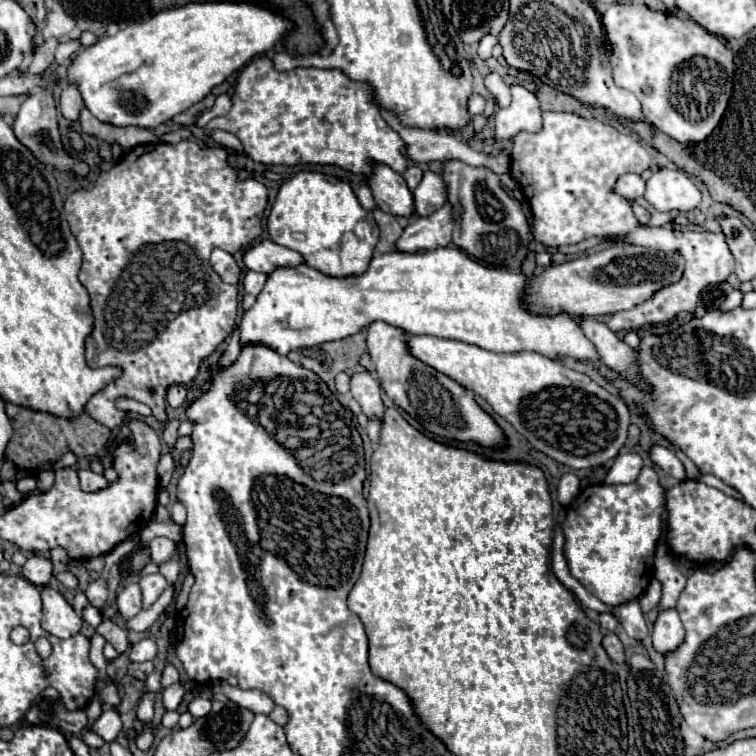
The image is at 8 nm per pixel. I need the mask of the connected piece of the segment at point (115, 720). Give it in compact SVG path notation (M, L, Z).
M106 710L92 726L90 730L94 730L98 736L102 736L106 742L112 742L118 736L118 730L122 728L122 720L118 716L116 710Z

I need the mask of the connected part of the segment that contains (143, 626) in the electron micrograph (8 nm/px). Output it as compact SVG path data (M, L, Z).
M168 586L168 588L164 590L164 594L158 598L158 602L156 602L152 608L142 610L140 614L136 614L134 618L128 620L128 630L134 630L134 632L144 632L144 630L148 630L148 628L158 620L158 616L170 606L172 598L174 598L174 586Z

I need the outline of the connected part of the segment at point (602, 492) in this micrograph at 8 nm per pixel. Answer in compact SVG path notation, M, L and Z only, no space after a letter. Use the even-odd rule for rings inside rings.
M644 466L638 480L630 484L588 486L568 506L566 522L562 524L566 536L564 556L570 574L604 604L620 606L636 600L652 580L652 562L662 532L664 506L666 490L650 466Z

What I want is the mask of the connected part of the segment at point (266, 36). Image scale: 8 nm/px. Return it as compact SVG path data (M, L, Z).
M204 2L204 4L186 4L186 6L180 6L180 8L170 8L170 10L162 10L158 14L154 14L150 20L146 22L140 22L140 24L132 24L132 26L126 26L124 30L120 30L118 34L114 36L106 36L102 40L98 40L96 44L84 48L80 54L76 54L72 58L72 64L68 66L68 80L70 84L76 84L76 88L80 90L82 94L82 100L84 100L84 106L100 120L100 122L108 122L112 126L138 126L138 128L156 128L160 126L162 122L166 120L172 120L176 114L188 110L192 104L200 102L204 96L208 96L212 92L214 86L222 84L232 72L240 70L244 64L248 64L254 56L260 56L264 52L268 52L280 38L284 38L292 28L292 22L286 20L284 16L264 8L264 6L258 6L258 4L234 4L234 2Z

